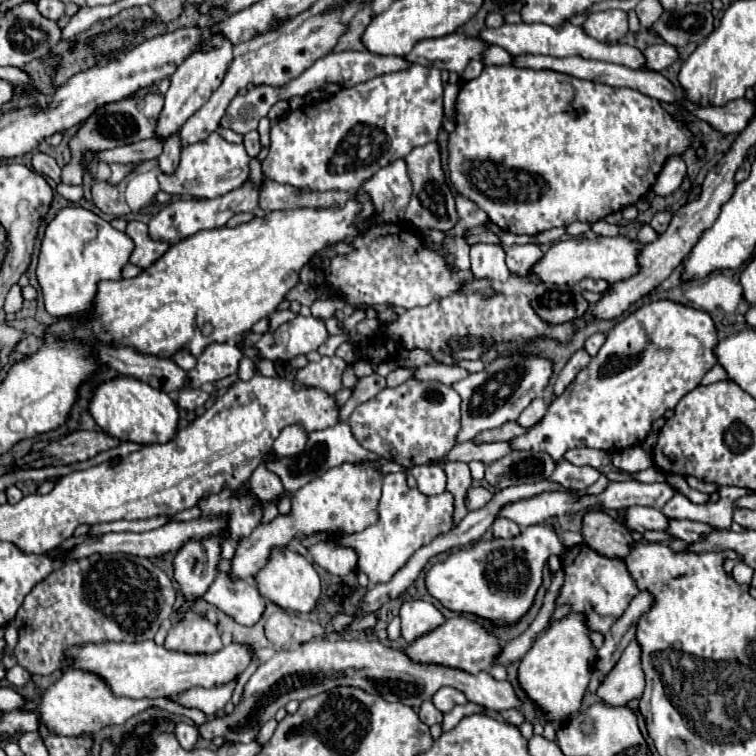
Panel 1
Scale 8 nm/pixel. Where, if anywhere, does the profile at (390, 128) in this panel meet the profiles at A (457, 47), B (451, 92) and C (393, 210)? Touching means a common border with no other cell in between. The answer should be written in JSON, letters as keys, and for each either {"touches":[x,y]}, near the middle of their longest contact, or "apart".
{"A":{"touches":[427,65]},"B":{"touches":[443,99]},"C":{"touches":[378,170]}}

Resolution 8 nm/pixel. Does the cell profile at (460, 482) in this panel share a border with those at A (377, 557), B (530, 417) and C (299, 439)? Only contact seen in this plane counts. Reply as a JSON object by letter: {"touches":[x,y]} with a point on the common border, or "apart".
{"A":{"touches":[454,503]},"B":"apart","C":"apart"}

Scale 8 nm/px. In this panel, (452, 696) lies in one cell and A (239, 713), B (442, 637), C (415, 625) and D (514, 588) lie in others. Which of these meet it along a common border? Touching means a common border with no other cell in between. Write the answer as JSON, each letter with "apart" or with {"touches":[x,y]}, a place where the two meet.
{"A":{"touches":[454,688]},"B":"apart","C":"apart","D":"apart"}

